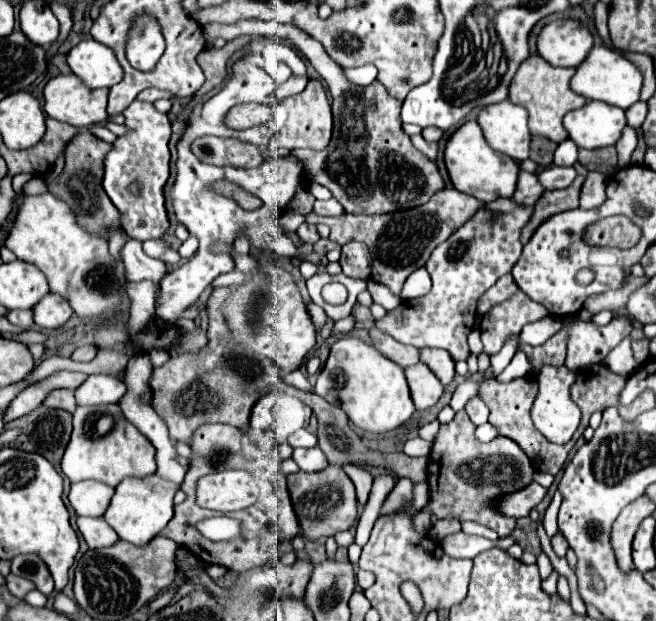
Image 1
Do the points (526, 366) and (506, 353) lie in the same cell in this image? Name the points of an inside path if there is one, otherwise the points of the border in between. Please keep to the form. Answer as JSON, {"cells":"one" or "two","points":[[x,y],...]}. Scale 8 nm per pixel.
{"cells":"two","points":[[494,381],[510,364],[512,357],[514,357],[519,347]]}

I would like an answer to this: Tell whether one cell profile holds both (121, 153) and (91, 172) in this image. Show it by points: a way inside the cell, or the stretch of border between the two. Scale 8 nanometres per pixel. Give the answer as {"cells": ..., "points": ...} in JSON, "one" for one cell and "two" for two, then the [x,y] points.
{"cells":"two","points":[[113,144],[112,150],[106,155],[106,160],[104,161],[105,169],[102,187],[109,200],[116,206],[117,212],[120,212],[119,228]]}

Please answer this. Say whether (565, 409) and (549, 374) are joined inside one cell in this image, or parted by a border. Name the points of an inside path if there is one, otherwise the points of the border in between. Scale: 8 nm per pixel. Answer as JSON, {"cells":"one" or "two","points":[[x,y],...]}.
{"cells":"one","points":[[550,392]]}

